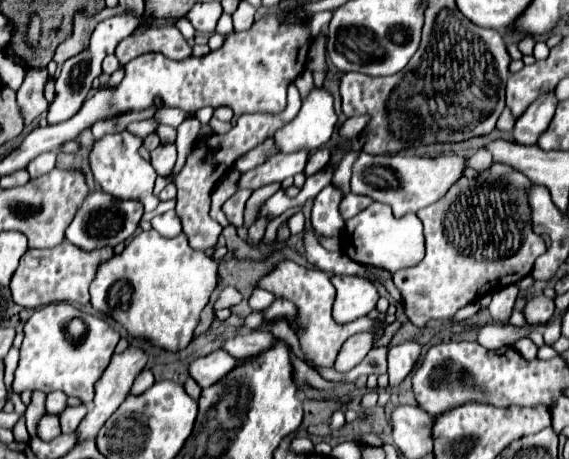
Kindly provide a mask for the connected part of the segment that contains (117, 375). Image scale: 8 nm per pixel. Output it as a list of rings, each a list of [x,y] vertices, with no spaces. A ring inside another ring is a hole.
[[[127,348],[121,354],[115,354],[111,358],[111,364],[105,368],[103,376],[97,380],[95,386],[95,400],[93,400],[93,408],[87,412],[87,416],[83,418],[81,426],[77,428],[79,432],[79,442],[83,442],[85,438],[95,438],[97,432],[101,430],[101,426],[107,422],[107,418],[117,410],[117,406],[121,406],[121,402],[127,398],[129,388],[133,384],[133,380],[137,378],[137,374],[145,368],[147,364],[147,354],[141,348]]]

